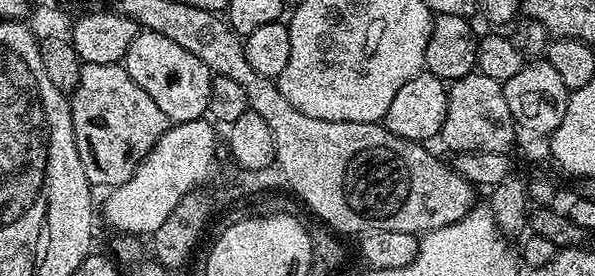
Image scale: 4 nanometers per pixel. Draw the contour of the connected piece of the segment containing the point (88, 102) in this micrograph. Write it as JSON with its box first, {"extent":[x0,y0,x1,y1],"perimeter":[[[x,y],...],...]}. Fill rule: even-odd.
{"extent":[69,63,172,186],"perimeter":[[[121,63],[83,64],[69,102],[76,150],[86,177],[94,186],[123,184],[134,173],[134,165],[145,157],[172,123],[164,110],[148,98],[148,93],[140,90]]]}

